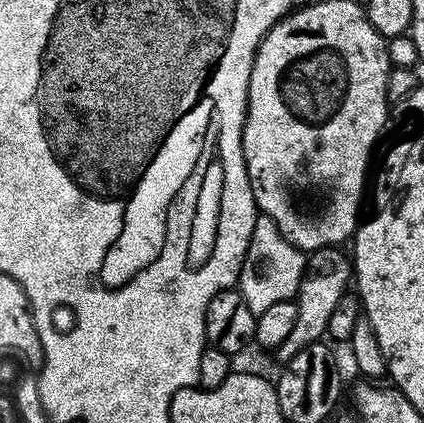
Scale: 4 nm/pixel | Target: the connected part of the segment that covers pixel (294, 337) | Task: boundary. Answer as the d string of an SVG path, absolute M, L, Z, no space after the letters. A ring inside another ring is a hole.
M334 246L310 251L297 295L299 303L297 324L293 324L293 332L289 332L289 337L279 345L277 357L280 363L285 363L293 356L297 356L301 348L320 341L326 335L329 316L333 313L333 308L337 308L337 300L341 300L341 296L348 293L349 283L353 278L352 259L348 255L346 258L341 251L342 249Z

